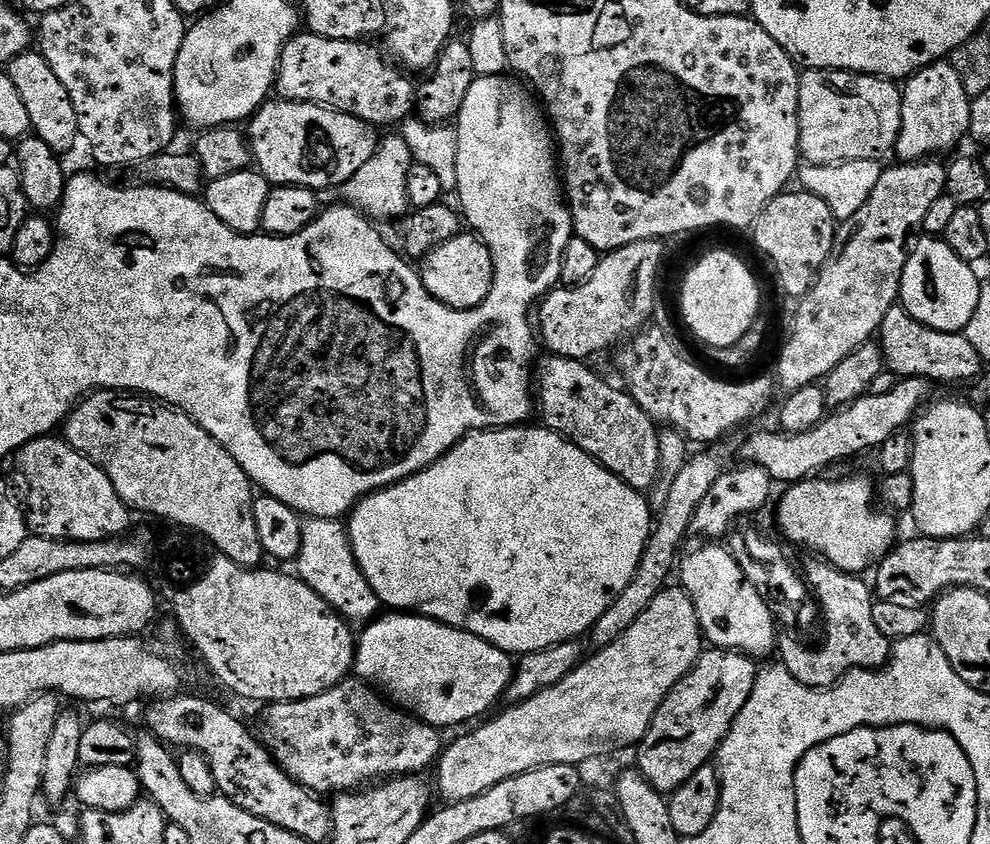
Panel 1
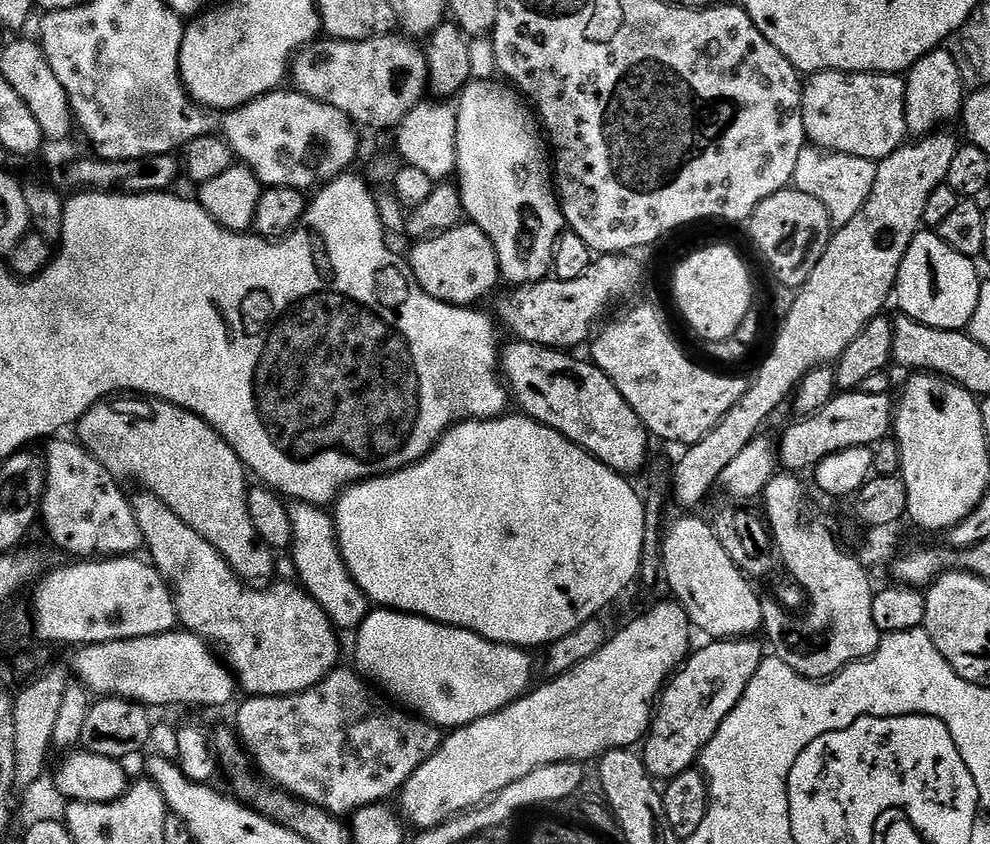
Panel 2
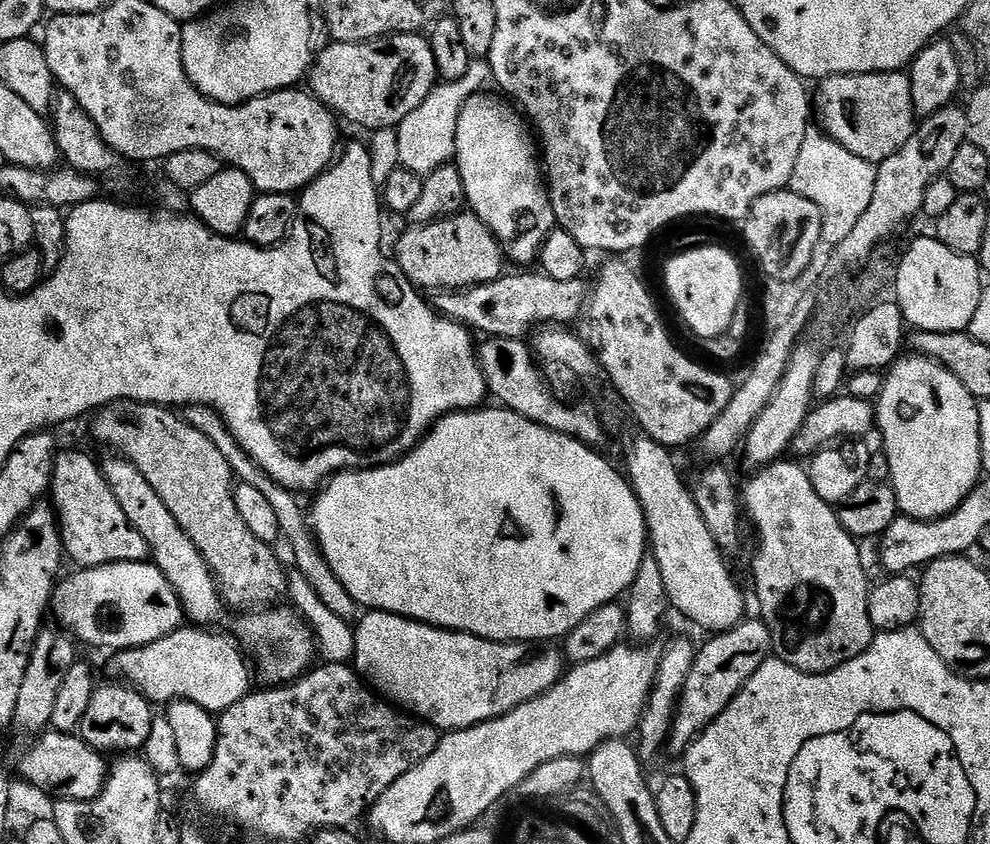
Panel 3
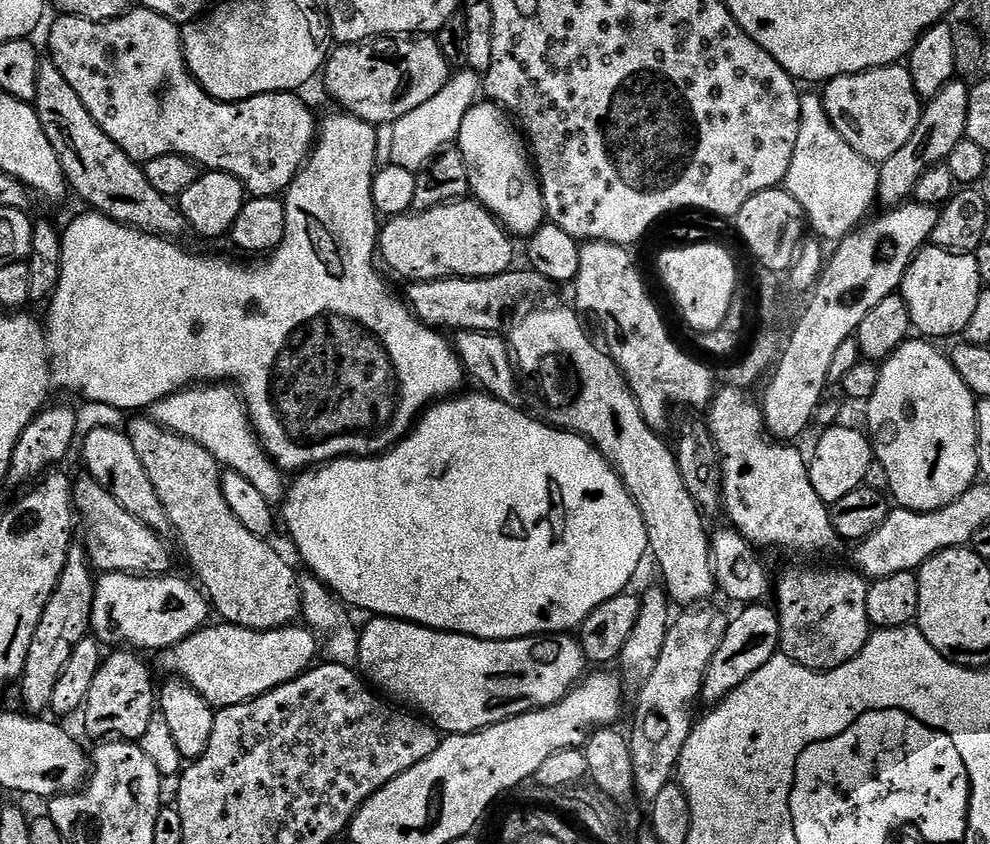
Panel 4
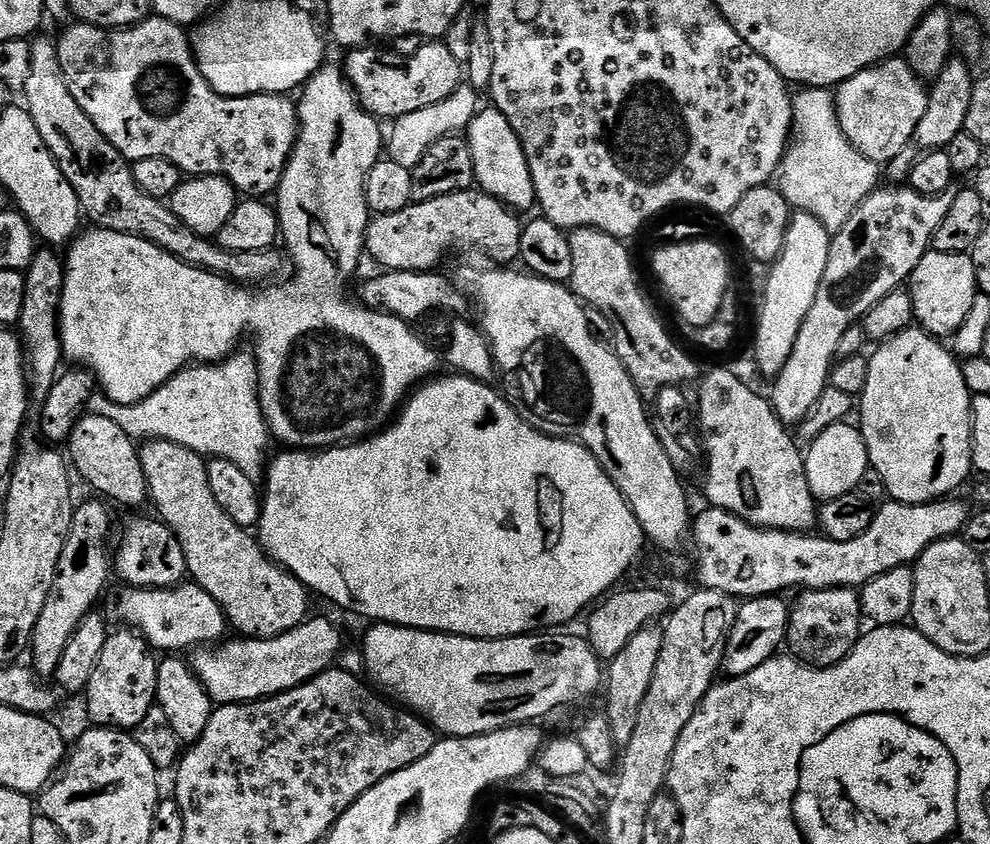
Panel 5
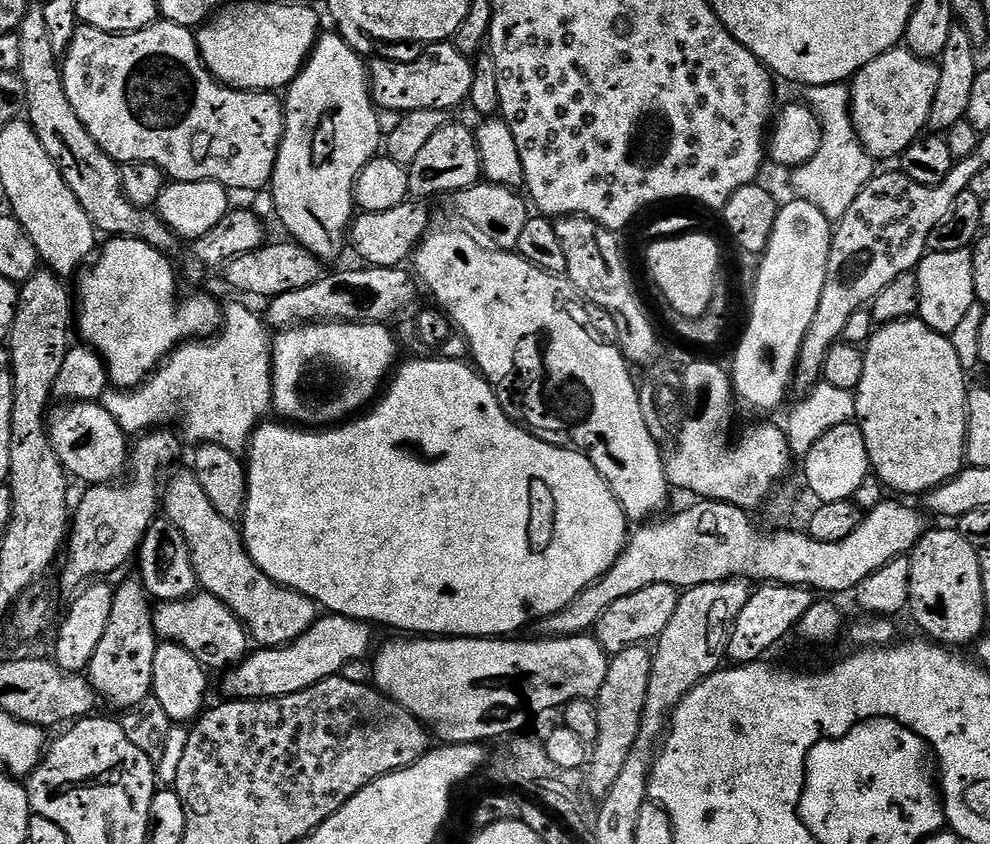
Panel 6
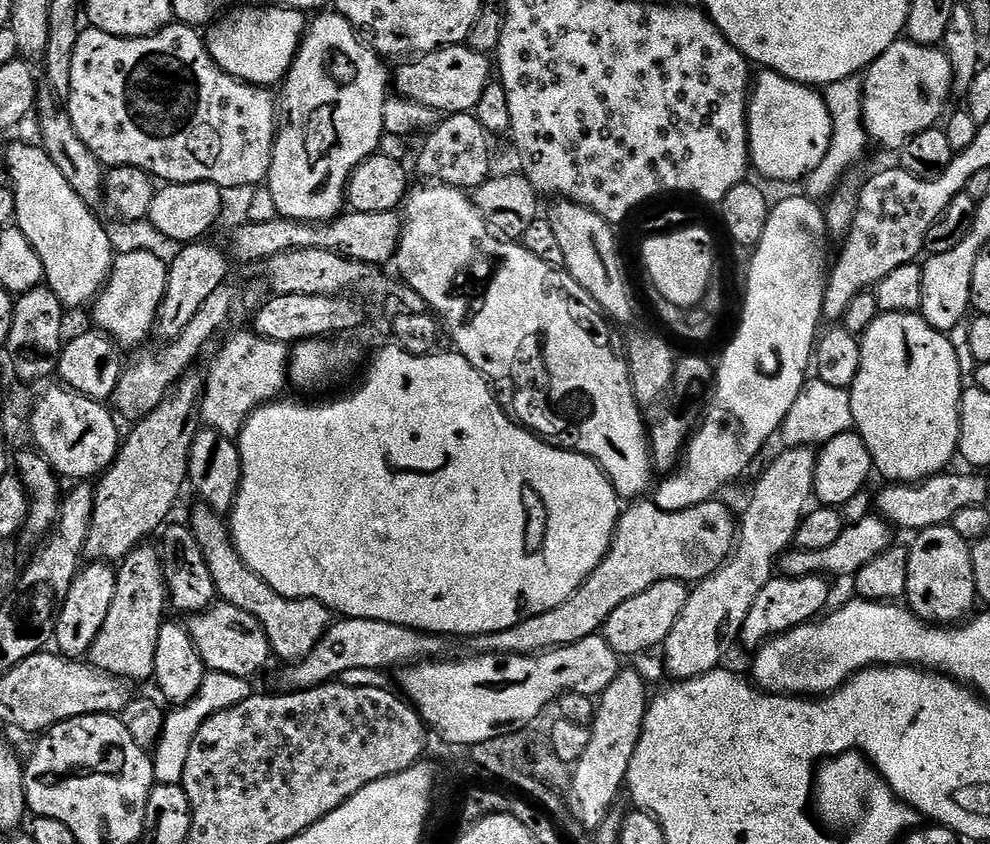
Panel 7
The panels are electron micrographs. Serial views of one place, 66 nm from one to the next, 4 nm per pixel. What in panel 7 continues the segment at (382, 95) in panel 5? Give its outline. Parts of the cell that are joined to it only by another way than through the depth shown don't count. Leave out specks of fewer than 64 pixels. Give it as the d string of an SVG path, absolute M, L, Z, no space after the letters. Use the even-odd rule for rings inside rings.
M452 44L409 60L412 61L394 72L395 91L407 100L433 108L437 114L453 116L459 112L472 112L478 106L483 91L494 80L493 61L464 44Z

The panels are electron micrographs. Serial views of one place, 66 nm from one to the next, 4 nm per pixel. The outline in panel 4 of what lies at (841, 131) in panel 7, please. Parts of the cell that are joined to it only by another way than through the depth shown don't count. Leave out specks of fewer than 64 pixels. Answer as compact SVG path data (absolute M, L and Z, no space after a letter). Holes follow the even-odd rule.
M805 93L800 100L798 144L784 188L802 206L818 238L836 244L855 231L871 213L872 204L877 203L879 181L879 167L858 154L830 123L823 97Z

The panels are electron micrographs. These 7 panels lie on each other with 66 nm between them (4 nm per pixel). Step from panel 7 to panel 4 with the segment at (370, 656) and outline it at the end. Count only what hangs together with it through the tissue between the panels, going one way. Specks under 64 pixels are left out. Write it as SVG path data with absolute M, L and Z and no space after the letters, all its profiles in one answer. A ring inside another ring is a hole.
M227 622L214 624L200 628L194 634L182 638L182 642L163 649L159 653L160 668L168 672L164 674L175 674L194 690L198 690L198 694L202 694L202 698L206 698L206 702L211 704L213 709L238 706L242 702L258 698L263 692L269 692L298 678L317 663L318 636L307 626L289 626L272 628L269 632L255 632Z

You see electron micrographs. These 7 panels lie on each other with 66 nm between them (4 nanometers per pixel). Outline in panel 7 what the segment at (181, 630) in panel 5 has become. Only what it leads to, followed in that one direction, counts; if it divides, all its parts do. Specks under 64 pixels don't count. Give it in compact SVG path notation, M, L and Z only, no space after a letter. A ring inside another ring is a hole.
M217 602L205 612L189 615L186 627L194 646L198 646L198 654L202 654L207 671L252 678L255 672L267 666L272 656L268 635L266 630L262 630L258 618L246 614L246 610L238 610L238 606L233 604Z

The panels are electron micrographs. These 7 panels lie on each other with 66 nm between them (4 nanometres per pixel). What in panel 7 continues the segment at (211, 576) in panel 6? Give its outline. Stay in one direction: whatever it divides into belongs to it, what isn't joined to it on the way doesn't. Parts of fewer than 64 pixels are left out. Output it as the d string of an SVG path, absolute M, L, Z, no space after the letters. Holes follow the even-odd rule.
M199 506L192 512L190 527L194 538L198 538L198 546L202 546L202 554L206 554L206 566L210 566L210 574L214 574L216 595L225 604L238 606L238 610L246 610L246 614L254 614L266 630L268 641L272 647L275 659L285 660L285 665L298 663L318 642L334 623L334 613L331 608L317 600L295 600L278 594L238 554L232 544L232 534L227 523L222 521L221 513L213 512L207 506Z

